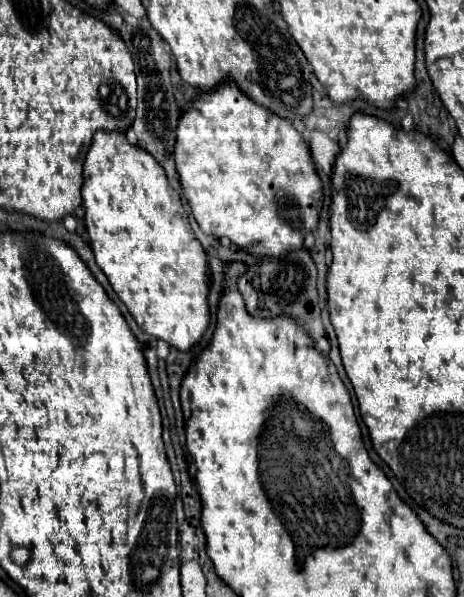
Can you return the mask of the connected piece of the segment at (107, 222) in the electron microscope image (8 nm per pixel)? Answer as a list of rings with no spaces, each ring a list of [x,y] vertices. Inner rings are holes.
[[[98,130],[84,160],[82,208],[96,264],[110,280],[118,298],[128,306],[138,326],[144,332],[166,340],[178,350],[188,350],[198,344],[210,322],[206,302],[208,256],[190,228],[188,214],[180,202],[178,192],[168,186],[166,174],[152,158],[152,154],[132,146],[126,140],[126,134],[118,130]]]

